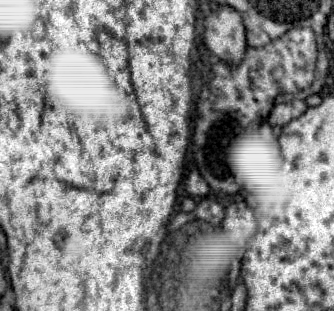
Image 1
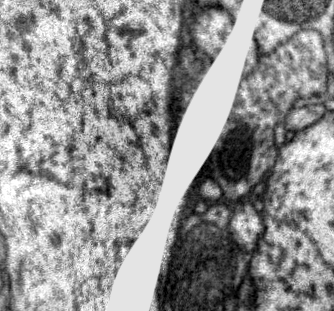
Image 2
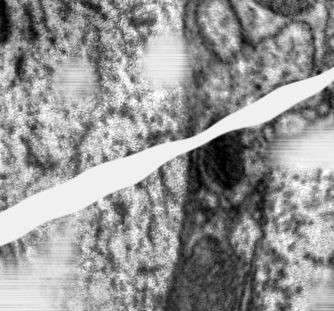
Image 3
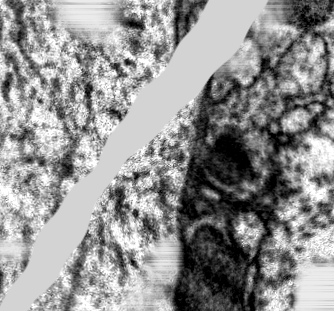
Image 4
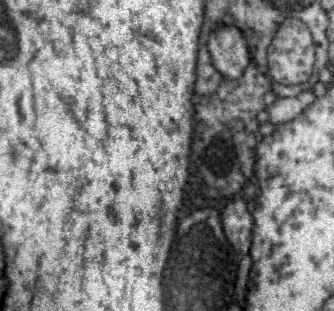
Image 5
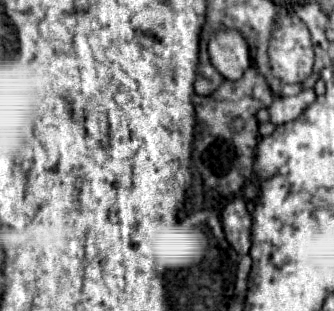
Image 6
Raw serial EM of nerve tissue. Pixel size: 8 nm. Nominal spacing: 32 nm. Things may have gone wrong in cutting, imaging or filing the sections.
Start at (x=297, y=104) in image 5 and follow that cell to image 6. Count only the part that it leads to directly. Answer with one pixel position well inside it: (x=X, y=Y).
(x=286, y=109)

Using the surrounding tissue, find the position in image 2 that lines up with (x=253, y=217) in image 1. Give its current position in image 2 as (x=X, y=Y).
(x=259, y=219)

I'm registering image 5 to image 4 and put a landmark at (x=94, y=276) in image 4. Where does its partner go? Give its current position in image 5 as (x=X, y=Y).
(x=76, y=262)

